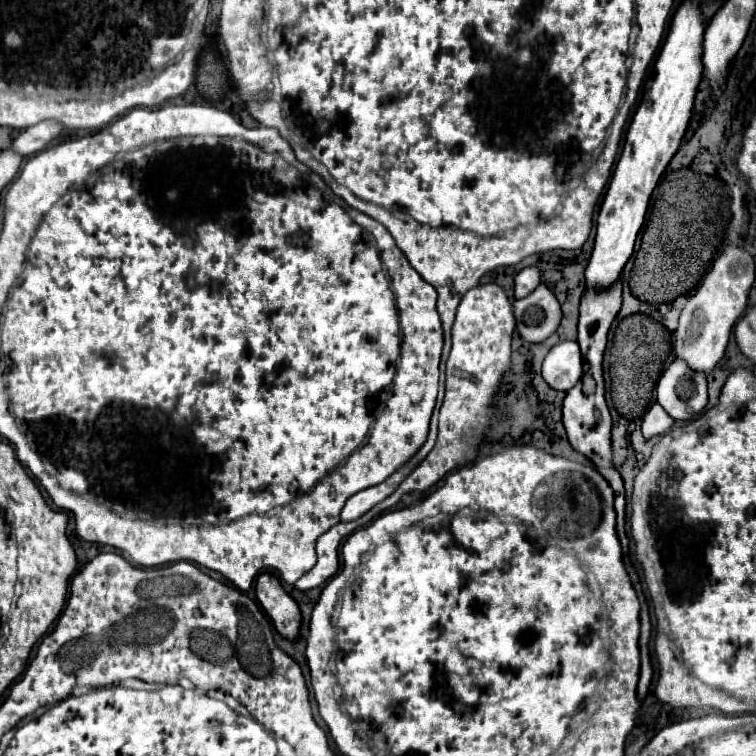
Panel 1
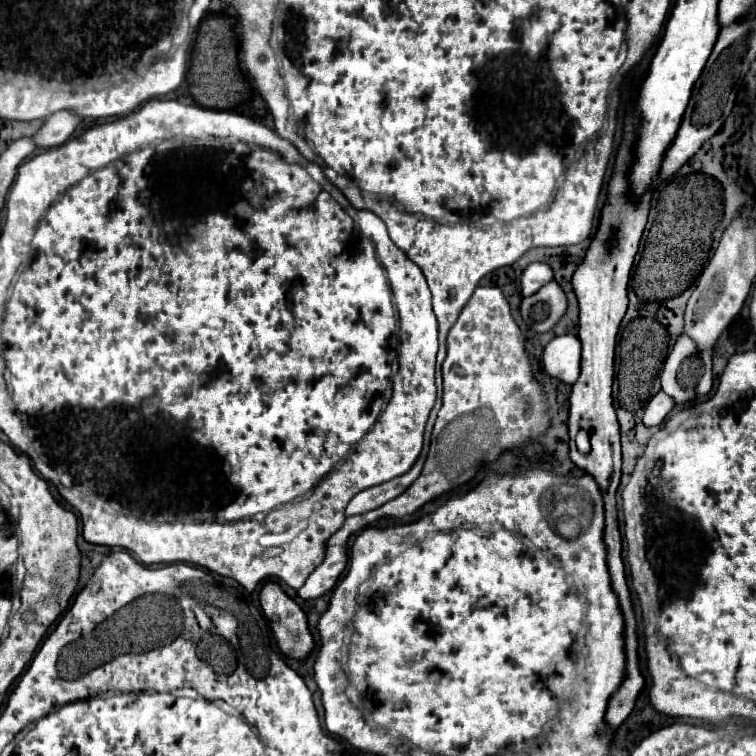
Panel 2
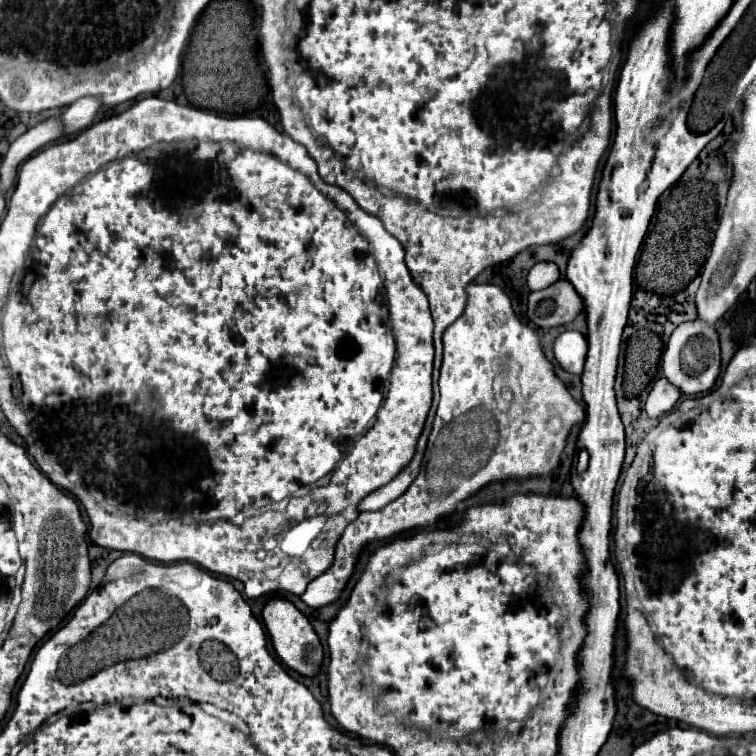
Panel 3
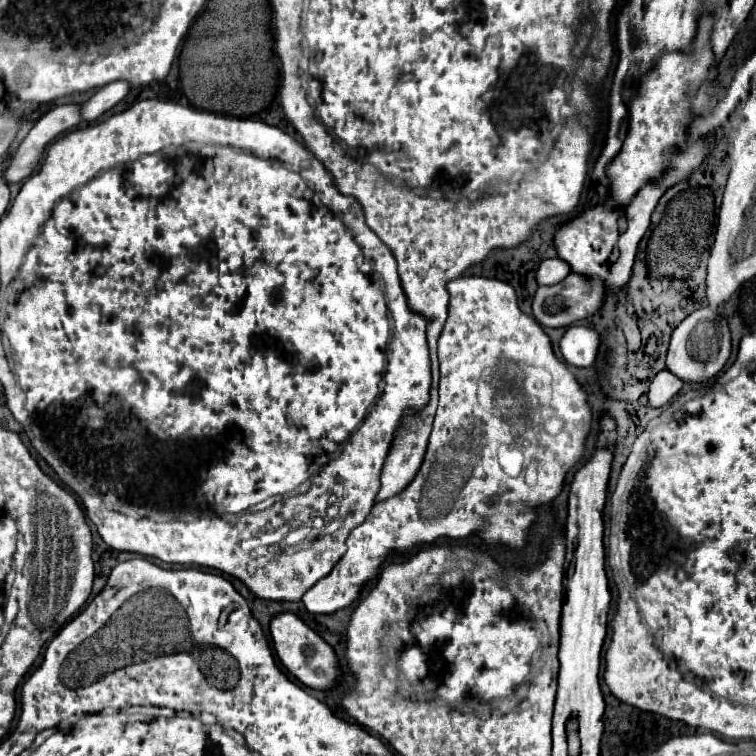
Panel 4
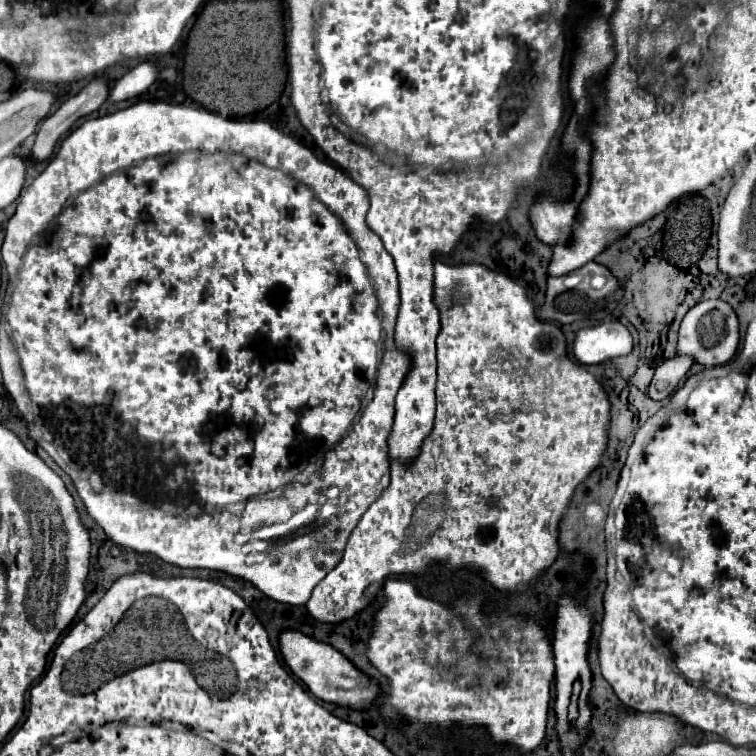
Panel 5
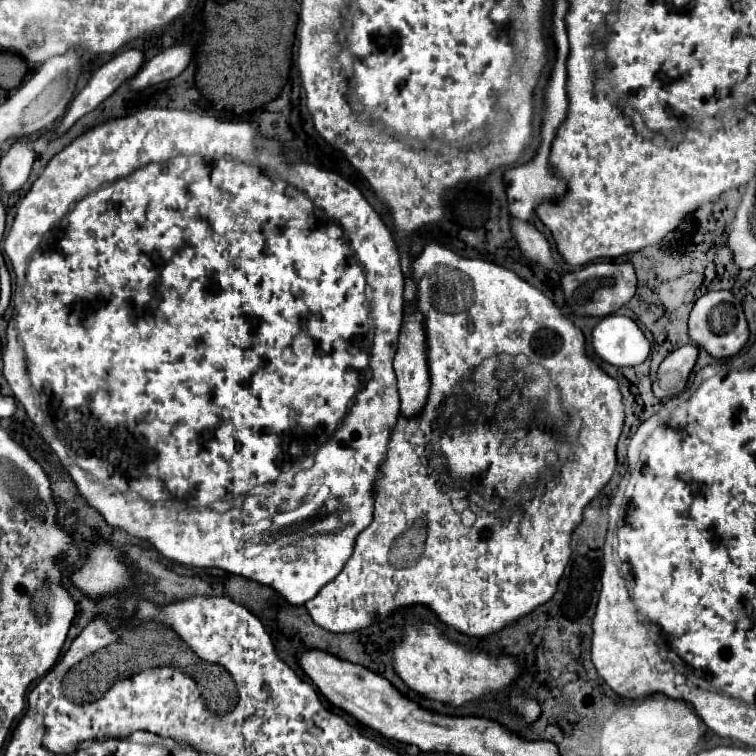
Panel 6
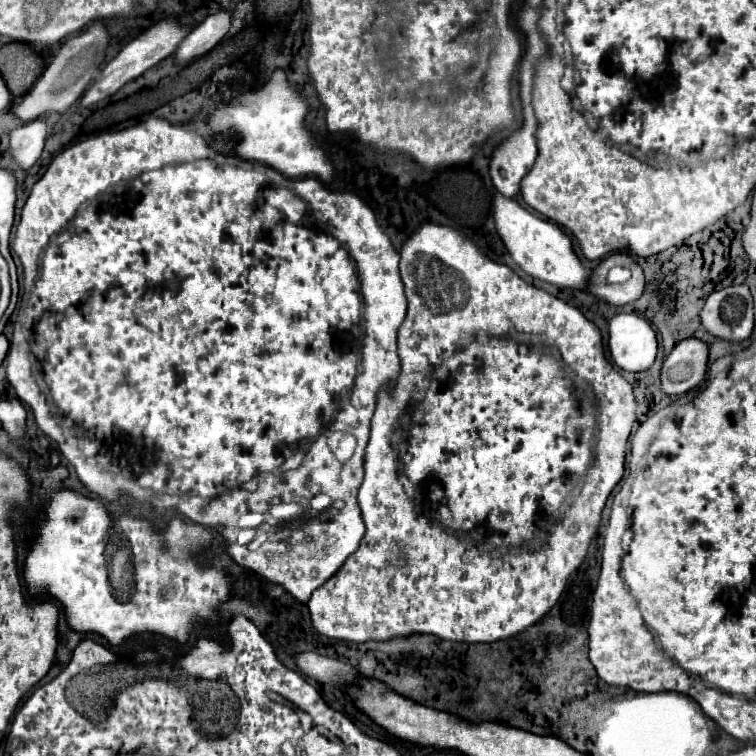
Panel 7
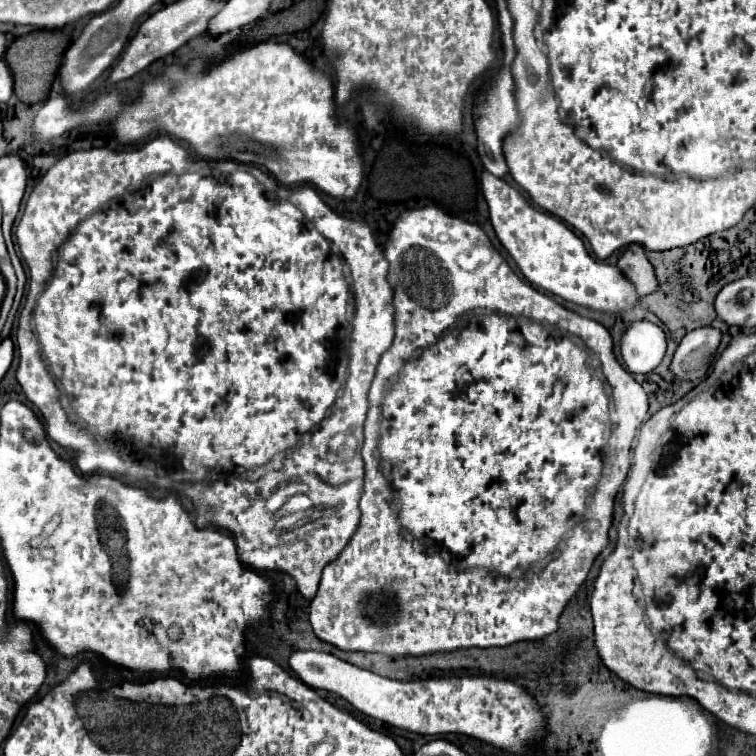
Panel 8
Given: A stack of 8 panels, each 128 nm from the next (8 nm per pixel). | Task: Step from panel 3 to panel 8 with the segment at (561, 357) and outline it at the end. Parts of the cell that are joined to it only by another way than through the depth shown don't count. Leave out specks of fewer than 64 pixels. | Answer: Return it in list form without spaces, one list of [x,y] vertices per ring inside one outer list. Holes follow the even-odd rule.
[[[646,320],[632,322],[622,336],[622,356],[630,372],[652,372],[662,362],[666,348],[664,330]]]

